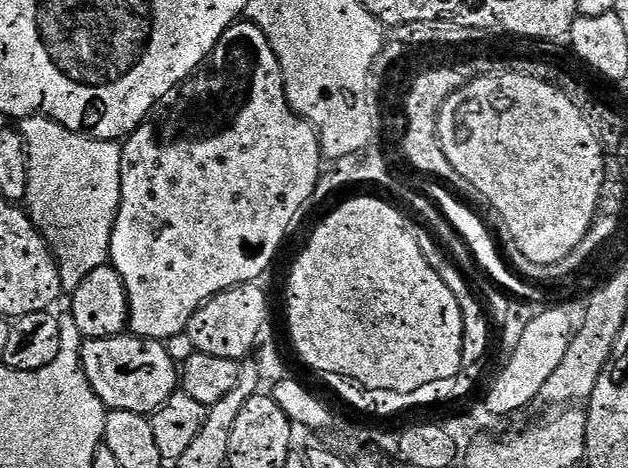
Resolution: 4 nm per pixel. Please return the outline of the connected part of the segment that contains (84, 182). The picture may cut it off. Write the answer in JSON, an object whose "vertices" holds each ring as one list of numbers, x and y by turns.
{"vertices":[[47,116,23,119,18,129,28,145,26,206,36,229,44,235,56,255,61,287,71,292,76,290,82,280,86,280,90,272,94,272,94,268,109,261,108,245,116,219,116,209,120,206,120,146,116,142,100,142,97,138,87,138,85,134,70,132]]}

